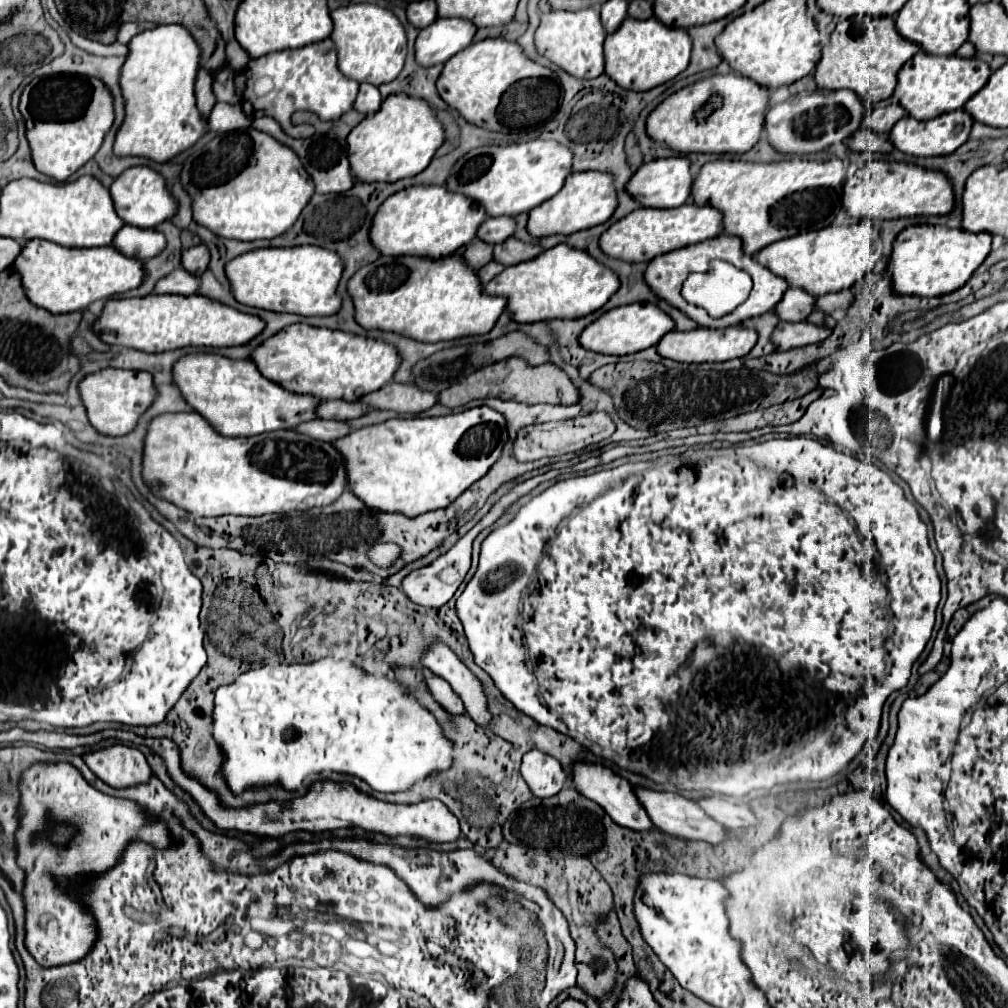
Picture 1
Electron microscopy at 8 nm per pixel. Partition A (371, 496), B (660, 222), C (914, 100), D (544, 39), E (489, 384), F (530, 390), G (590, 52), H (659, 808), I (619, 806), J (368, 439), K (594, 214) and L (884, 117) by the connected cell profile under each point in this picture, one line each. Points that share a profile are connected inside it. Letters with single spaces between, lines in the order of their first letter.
A J
B
C
D G
E F
H
I
K
L

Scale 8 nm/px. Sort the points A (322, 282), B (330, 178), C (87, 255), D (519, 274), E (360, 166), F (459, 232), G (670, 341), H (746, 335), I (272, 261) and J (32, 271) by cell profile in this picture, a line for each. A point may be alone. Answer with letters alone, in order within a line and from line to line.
A I
B
C J
D
E
F
G H

